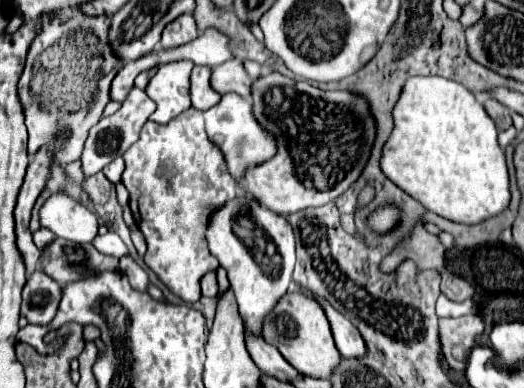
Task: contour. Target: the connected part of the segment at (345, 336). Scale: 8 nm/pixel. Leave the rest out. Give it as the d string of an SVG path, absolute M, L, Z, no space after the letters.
M298 286L298 290L300 290L302 294L312 296L312 298L324 308L324 314L326 314L326 318L328 318L328 322L330 322L330 330L332 330L334 344L336 344L338 352L340 352L342 356L348 356L348 358L364 356L364 340L362 340L360 332L356 332L356 326L354 326L350 320L346 320L338 310L334 310L334 308L328 304L328 300L324 300L324 298L308 292L306 288L300 288L300 286Z

